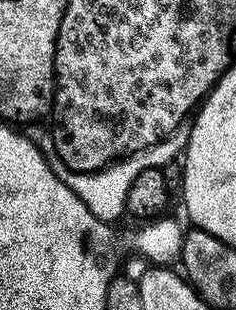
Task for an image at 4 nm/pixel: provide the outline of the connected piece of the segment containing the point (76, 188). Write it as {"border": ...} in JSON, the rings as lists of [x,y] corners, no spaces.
{"border":[[[189,122],[176,125],[176,129],[172,129],[172,133],[168,133],[168,137],[164,137],[156,145],[148,145],[148,149],[138,151],[135,155],[128,155],[125,159],[111,163],[108,167],[102,167],[99,171],[73,171],[68,169],[68,165],[60,163],[53,134],[49,130],[33,132],[32,138],[40,149],[44,161],[48,161],[48,165],[54,168],[56,177],[60,181],[64,181],[64,185],[68,185],[68,189],[72,189],[72,193],[76,193],[76,197],[80,197],[80,201],[84,201],[84,205],[88,205],[88,209],[97,219],[101,219],[103,223],[113,224],[114,219],[123,218],[128,189],[132,189],[132,181],[136,181],[136,177],[140,177],[140,173],[144,173],[144,169],[149,167],[165,169],[169,163],[175,162],[185,152],[190,140],[190,128]]]}

